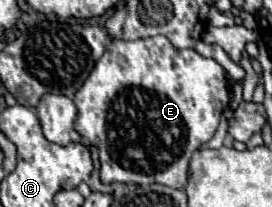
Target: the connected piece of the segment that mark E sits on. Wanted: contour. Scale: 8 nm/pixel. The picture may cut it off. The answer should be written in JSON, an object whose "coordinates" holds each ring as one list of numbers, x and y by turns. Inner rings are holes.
{"coordinates":[[166,37,148,39,112,39,102,59,74,95,78,107,76,131,98,149,100,181,102,183,160,183,174,189,184,189,188,183,186,171,192,153,210,141,218,129,222,111,230,103,230,85,226,71,214,59,198,55,194,49,176,49]]}

